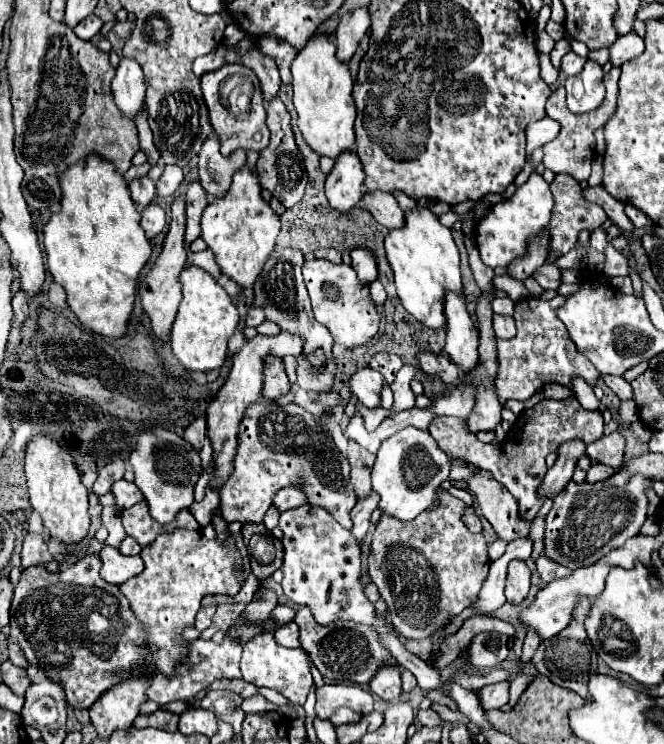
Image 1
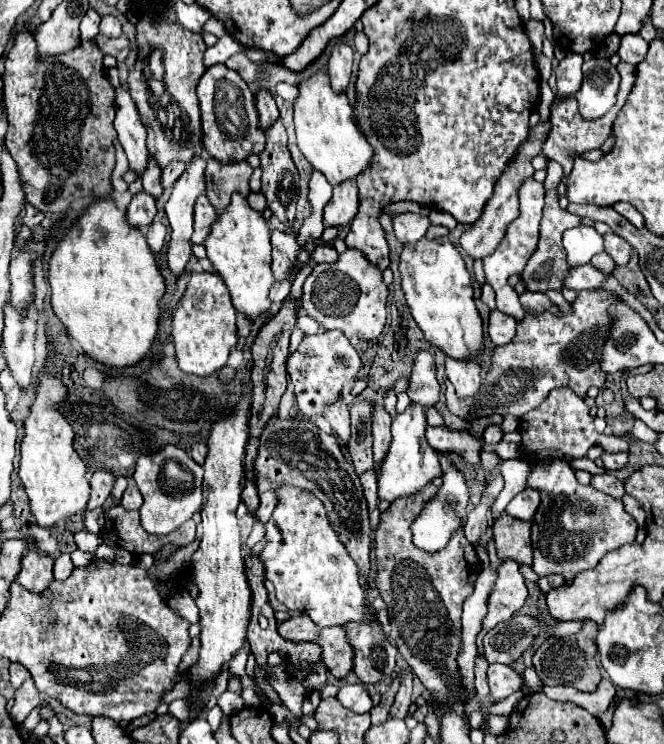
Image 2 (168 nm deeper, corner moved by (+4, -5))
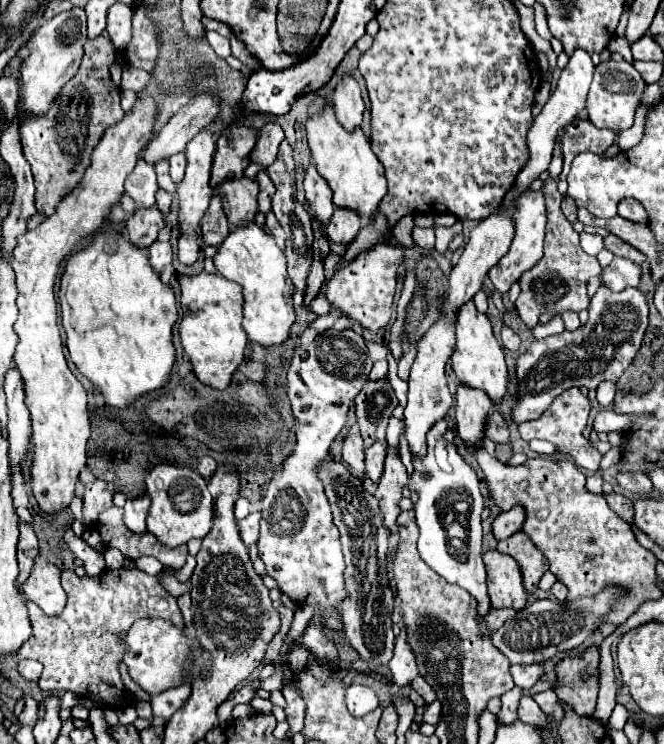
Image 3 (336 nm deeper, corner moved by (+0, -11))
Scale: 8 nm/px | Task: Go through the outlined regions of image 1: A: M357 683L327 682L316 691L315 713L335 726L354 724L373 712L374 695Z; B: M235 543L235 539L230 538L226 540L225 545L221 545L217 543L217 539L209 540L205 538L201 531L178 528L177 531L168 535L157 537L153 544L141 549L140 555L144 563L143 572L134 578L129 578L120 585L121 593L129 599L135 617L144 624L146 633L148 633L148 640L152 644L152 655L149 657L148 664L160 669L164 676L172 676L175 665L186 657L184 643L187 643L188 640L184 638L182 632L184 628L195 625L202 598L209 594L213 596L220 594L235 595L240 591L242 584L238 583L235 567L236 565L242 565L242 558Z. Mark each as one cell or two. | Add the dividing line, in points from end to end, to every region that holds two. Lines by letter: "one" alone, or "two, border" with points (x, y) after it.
A: two, border (361, 716), (350, 707), (341, 706), (329, 719)
B: one

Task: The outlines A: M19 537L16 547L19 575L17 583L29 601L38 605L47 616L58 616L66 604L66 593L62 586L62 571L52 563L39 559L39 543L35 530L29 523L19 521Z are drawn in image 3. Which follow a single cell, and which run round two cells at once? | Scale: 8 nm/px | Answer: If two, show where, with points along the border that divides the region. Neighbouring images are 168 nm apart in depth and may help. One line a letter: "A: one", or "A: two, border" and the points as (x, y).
A: two, border (38, 559), (32, 564), (30, 573), (21, 587)

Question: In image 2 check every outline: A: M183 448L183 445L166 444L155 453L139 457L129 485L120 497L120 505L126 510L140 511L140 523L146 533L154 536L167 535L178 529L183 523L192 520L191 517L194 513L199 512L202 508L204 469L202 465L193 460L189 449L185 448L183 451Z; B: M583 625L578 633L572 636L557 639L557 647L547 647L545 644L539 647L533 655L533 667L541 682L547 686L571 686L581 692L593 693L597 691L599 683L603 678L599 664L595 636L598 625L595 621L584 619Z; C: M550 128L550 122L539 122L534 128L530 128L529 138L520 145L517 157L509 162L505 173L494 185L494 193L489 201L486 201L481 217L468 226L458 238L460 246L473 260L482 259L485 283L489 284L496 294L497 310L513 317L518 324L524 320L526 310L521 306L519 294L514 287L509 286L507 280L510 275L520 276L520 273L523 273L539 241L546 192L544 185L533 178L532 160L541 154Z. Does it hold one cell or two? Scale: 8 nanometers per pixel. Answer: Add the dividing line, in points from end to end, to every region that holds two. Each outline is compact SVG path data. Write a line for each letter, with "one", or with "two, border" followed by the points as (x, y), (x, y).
A: two, border (130, 480), (136, 485), (142, 497), (142, 502), (138, 509)
B: one
C: two, border (532, 177), (525, 179), (517, 189), (518, 214), (505, 229), (499, 244), (482, 259)

